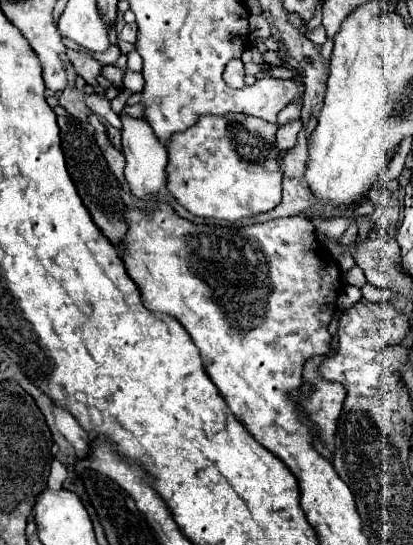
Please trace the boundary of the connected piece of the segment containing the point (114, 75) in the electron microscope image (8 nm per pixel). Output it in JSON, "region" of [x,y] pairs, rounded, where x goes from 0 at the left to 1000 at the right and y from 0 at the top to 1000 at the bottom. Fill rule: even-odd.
{"region":[[[254,119],[245,138],[259,141],[269,152],[278,152],[278,156],[288,156],[288,160],[298,156],[298,152],[293,152],[293,145],[298,145],[298,127],[283,127],[283,123],[274,123],[274,119]]]}

